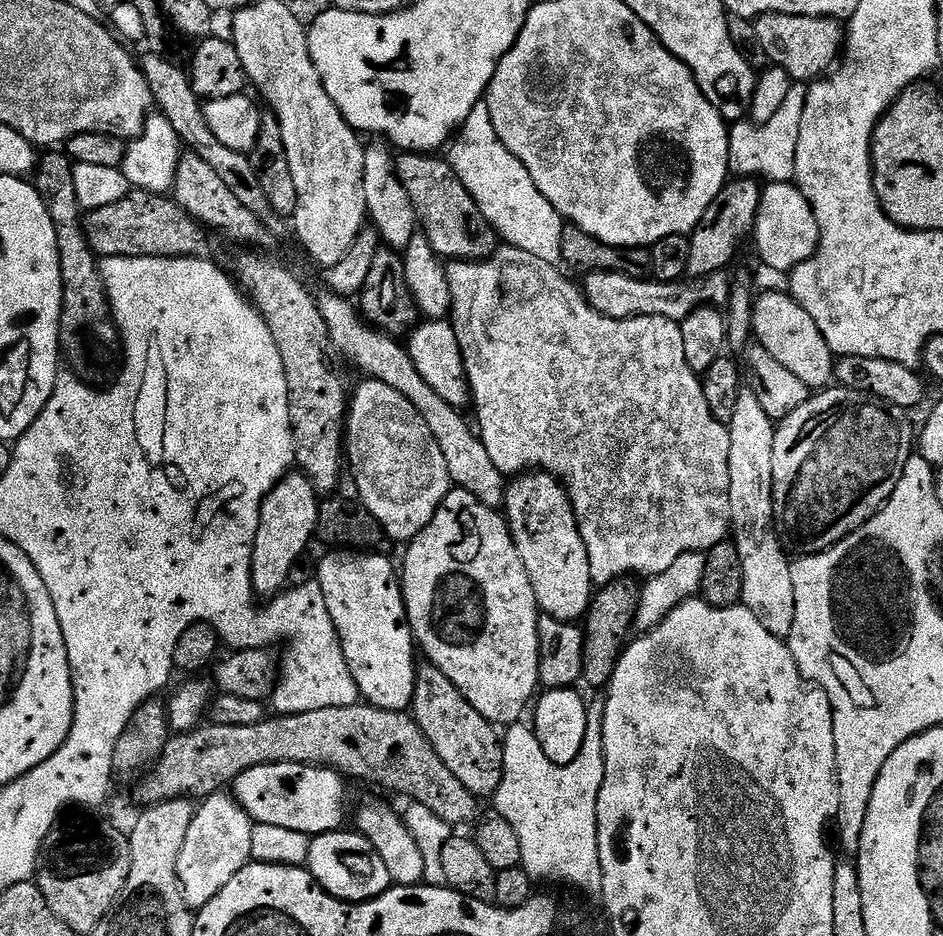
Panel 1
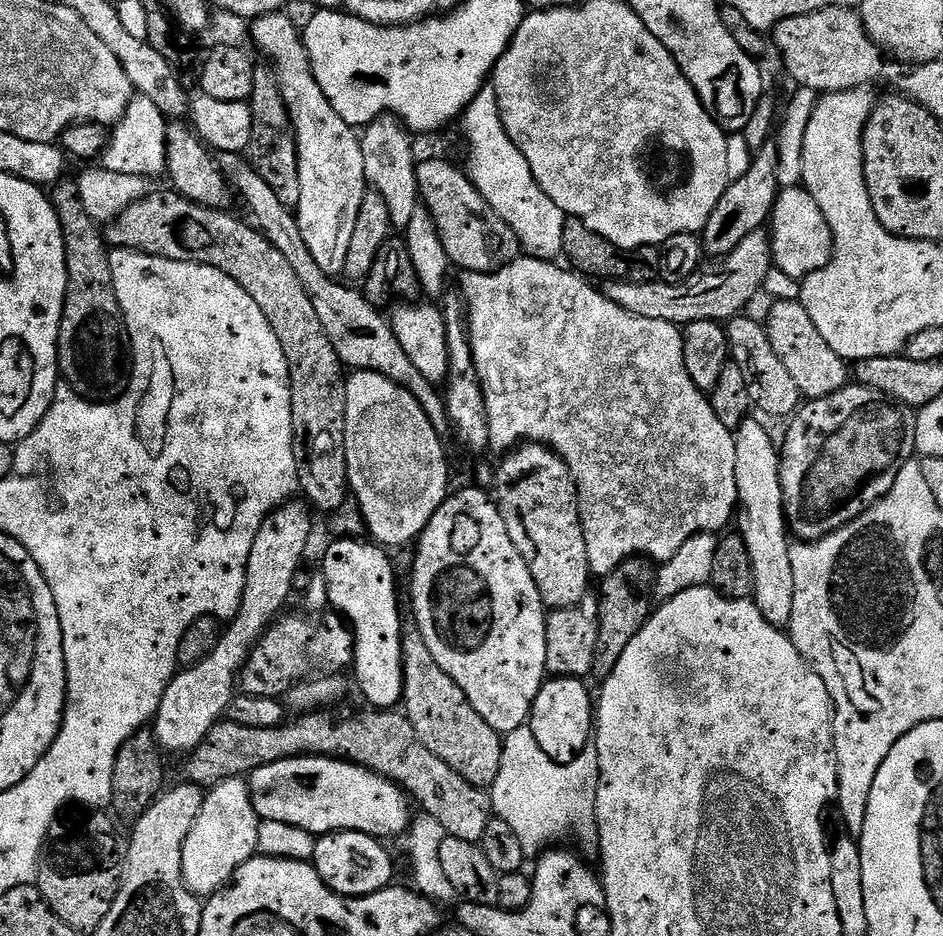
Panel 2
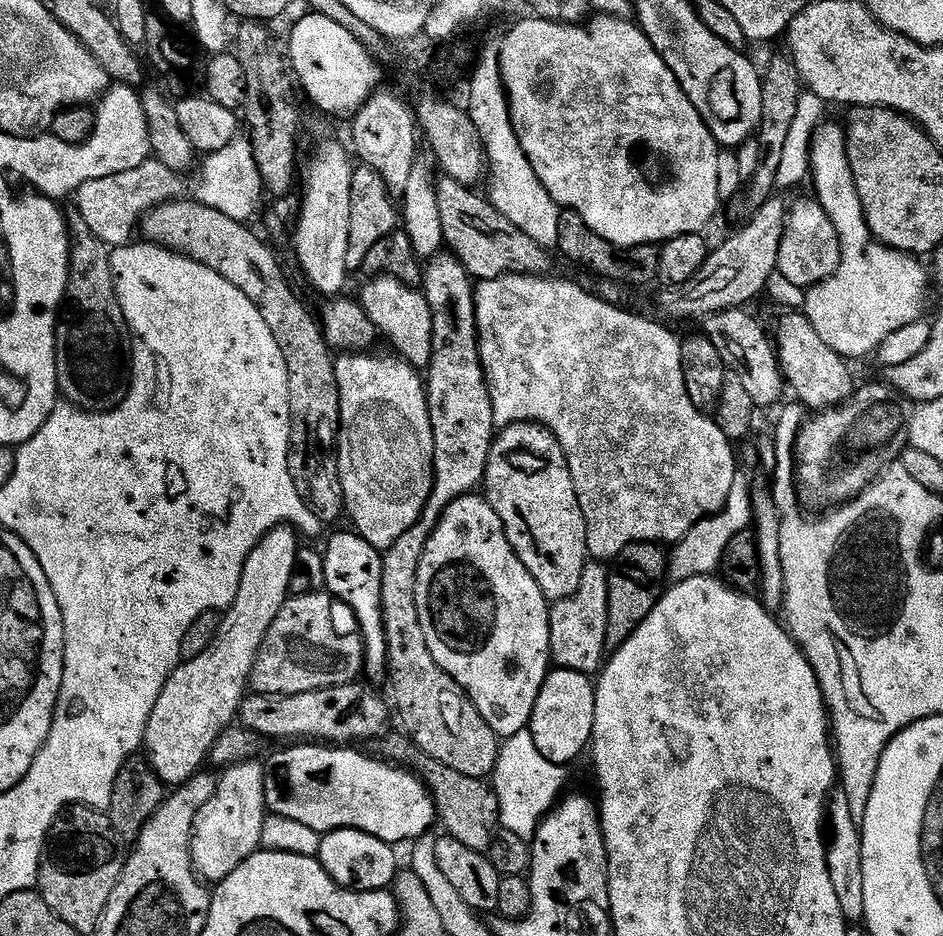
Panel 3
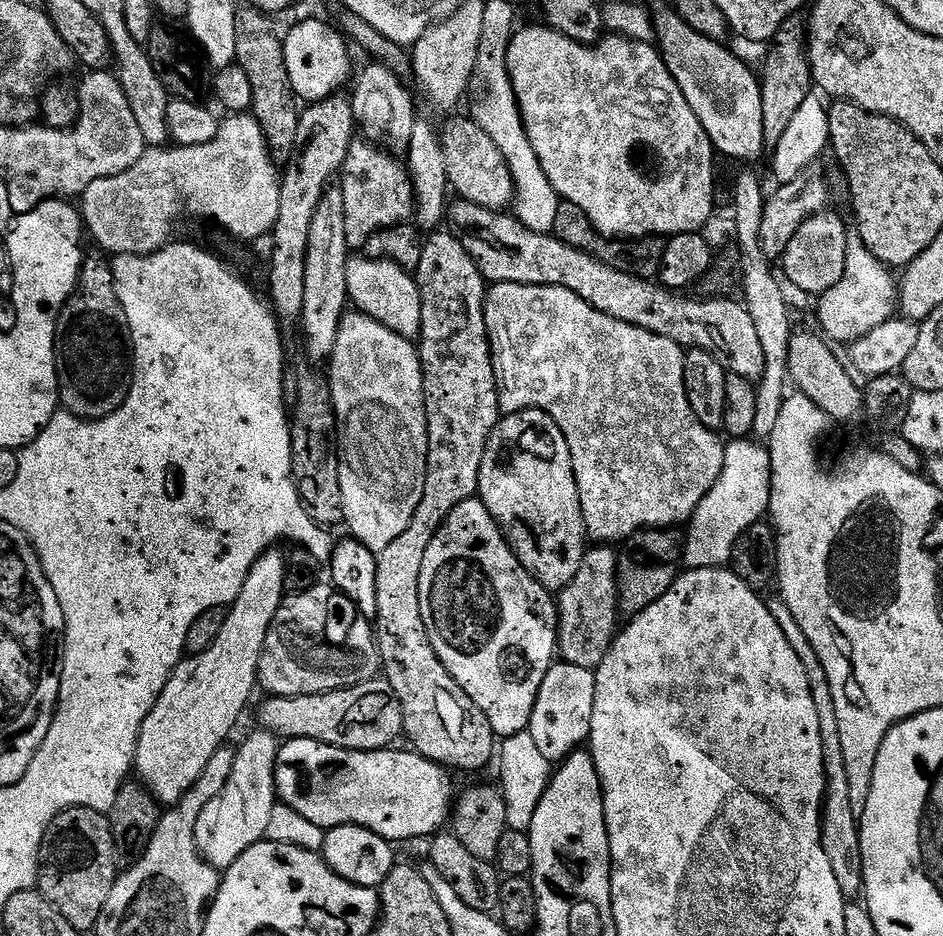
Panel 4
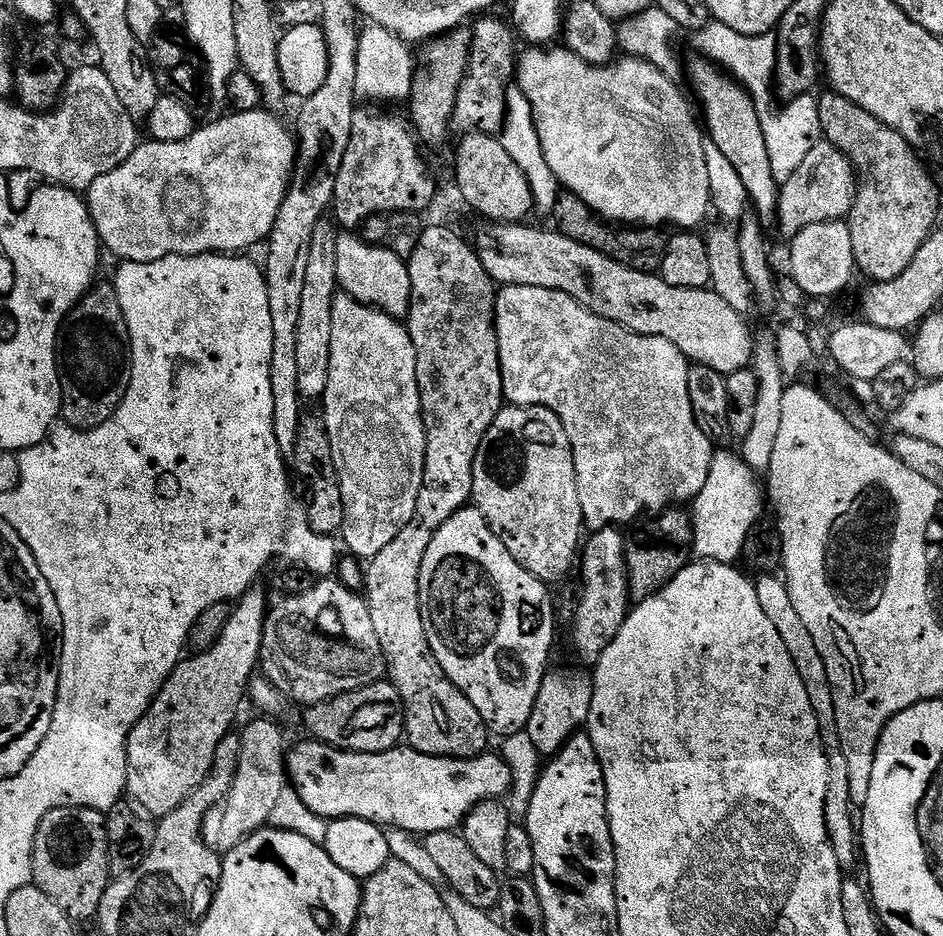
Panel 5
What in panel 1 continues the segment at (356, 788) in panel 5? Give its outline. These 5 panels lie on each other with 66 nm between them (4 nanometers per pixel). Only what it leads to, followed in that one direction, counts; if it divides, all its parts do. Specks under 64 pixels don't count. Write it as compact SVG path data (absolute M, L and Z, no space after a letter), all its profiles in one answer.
M263 764L246 770L234 781L234 799L256 824L283 826L308 837L334 832L344 820L345 777L312 764Z

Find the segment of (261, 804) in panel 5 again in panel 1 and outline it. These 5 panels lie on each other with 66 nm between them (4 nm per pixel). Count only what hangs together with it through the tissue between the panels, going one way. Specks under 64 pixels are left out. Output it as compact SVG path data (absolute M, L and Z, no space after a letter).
M212 794L203 801L204 805L195 809L190 830L186 830L186 842L182 842L182 854L178 854L178 878L180 879L180 889L184 892L184 901L189 908L198 910L234 878L252 860L250 850L250 834L252 833L254 822L244 812L243 808L236 803L235 799L228 794Z

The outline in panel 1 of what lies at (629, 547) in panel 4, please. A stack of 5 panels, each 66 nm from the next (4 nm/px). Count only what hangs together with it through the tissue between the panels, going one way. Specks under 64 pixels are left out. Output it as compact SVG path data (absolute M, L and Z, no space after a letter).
M632 578L611 580L606 586L606 592L612 597L604 596L593 599L586 613L587 631L584 634L584 674L592 688L603 689L614 674L620 654L629 643L628 631L633 631L636 619L636 602L640 595L641 585Z

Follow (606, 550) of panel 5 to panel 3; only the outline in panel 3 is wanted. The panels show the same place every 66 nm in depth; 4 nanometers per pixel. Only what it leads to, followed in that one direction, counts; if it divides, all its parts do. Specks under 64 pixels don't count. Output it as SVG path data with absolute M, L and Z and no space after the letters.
M589 562L582 570L578 590L570 598L555 601L548 609L550 618L550 660L556 668L565 668L595 677L606 663L608 648L609 569L600 562Z

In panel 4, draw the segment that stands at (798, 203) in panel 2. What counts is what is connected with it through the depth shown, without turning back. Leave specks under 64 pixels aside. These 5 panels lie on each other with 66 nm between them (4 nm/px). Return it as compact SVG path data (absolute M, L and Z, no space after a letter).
M832 210L822 211L798 226L798 232L790 238L790 246L786 246L784 251L782 267L791 281L809 294L830 290L830 286L834 286L846 270L849 235L849 227L847 230L842 217L835 216Z

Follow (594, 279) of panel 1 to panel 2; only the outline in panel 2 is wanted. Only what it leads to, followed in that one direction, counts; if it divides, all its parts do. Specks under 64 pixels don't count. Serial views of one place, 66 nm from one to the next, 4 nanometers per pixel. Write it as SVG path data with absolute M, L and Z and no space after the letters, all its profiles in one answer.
M761 230L742 238L730 254L705 263L699 272L677 284L654 279L649 284L631 284L628 280L605 283L602 292L622 310L642 318L654 318L685 326L702 320L727 322L741 315L756 295L760 296L767 272L773 268L772 241L767 231Z

